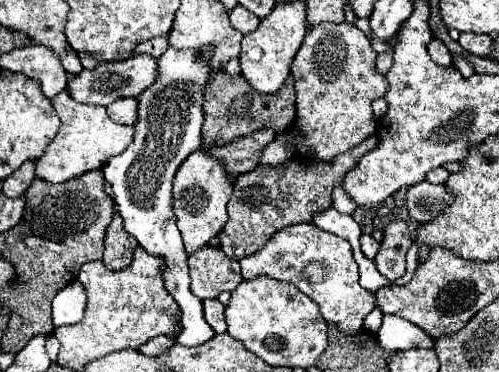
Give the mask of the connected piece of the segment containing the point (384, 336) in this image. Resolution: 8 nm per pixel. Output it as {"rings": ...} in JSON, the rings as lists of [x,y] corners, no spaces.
{"rings":[[[394,314],[383,316],[378,331],[378,344],[386,350],[434,348],[432,336],[428,336],[420,326]]]}

